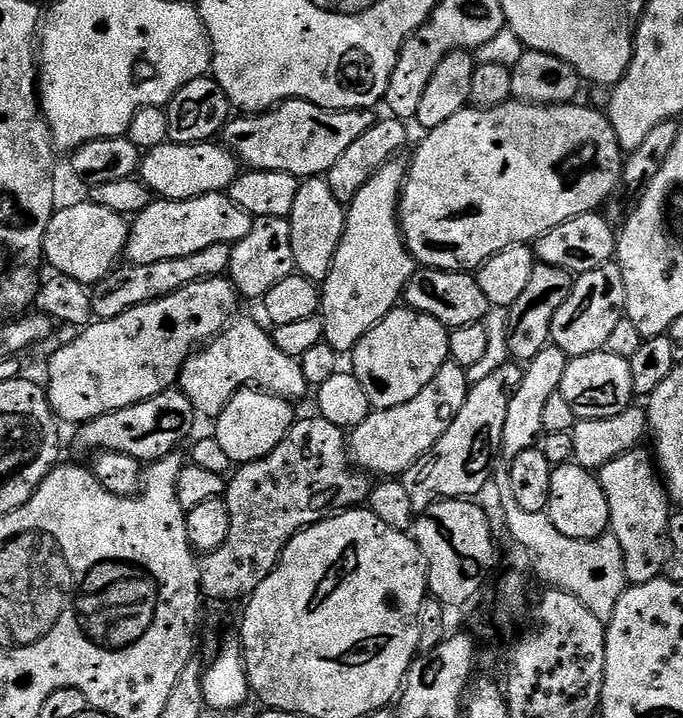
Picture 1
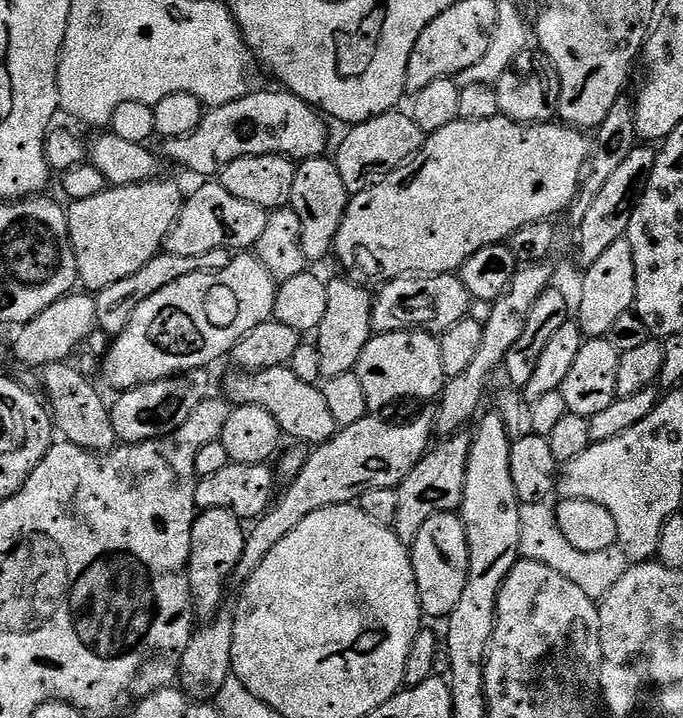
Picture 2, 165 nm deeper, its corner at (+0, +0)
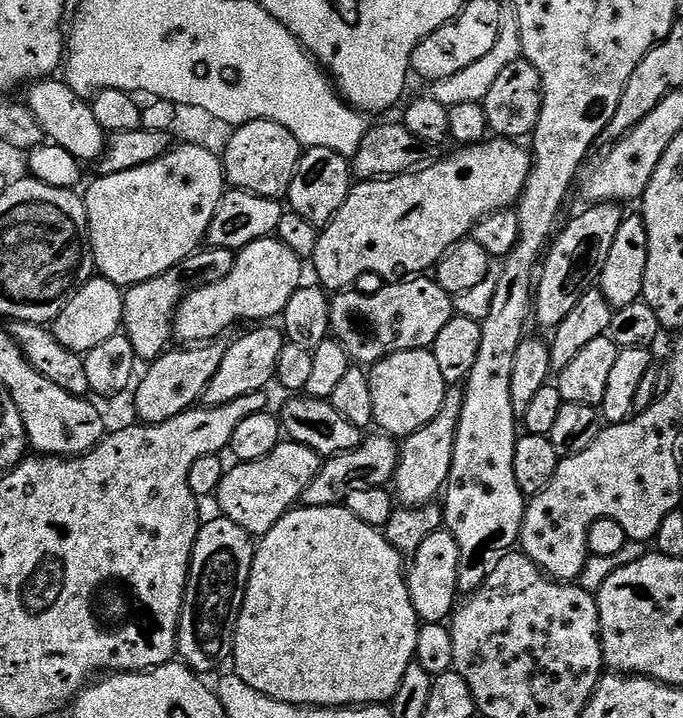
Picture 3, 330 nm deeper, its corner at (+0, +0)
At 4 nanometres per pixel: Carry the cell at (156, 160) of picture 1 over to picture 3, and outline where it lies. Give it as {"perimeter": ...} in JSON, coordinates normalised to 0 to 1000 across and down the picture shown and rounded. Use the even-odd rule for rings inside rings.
{"perimeter":[[[88,109],[54,111],[40,128],[40,148],[75,199],[91,203],[91,209],[108,214],[114,224],[145,224],[152,212],[155,187],[149,175],[143,175],[143,164],[138,164],[138,153],[124,135],[108,131],[108,125],[102,125],[102,120]]]}

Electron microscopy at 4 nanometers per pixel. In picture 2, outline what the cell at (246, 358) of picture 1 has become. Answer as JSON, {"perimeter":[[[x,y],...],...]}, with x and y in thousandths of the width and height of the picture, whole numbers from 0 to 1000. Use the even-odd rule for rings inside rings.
{"perimeter":[[[426,511],[397,513],[382,518],[351,515],[344,521],[347,524],[340,524],[329,532],[327,550],[346,565],[384,565],[384,571],[389,571],[407,588],[417,609],[429,607],[449,621],[461,621],[474,618],[492,606],[495,592],[489,588],[489,577],[483,577],[477,565],[473,545],[454,532],[442,532],[442,526],[436,526]]]}

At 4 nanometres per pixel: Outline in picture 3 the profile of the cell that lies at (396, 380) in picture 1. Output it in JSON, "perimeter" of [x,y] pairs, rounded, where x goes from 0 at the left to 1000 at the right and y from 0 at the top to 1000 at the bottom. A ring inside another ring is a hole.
{"perimeter":[[[625,485],[589,487],[583,493],[571,493],[559,499],[552,507],[543,508],[539,531],[542,550],[548,553],[549,595],[574,610],[590,610],[618,599],[618,593],[624,593],[624,588],[630,588],[647,571],[647,560],[659,539],[647,526],[647,515],[641,511],[635,493]]]}

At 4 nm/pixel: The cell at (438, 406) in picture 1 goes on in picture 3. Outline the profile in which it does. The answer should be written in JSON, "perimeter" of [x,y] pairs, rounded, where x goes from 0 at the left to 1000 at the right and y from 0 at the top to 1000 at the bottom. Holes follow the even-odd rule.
{"perimeter":[[[562,604],[549,606],[540,613],[539,609],[529,611],[527,618],[518,627],[479,636],[470,645],[469,657],[460,666],[460,671],[448,677],[442,692],[444,706],[498,705],[508,698],[510,691],[518,682],[564,678],[580,662],[580,646],[586,641],[586,632],[578,611]]]}

